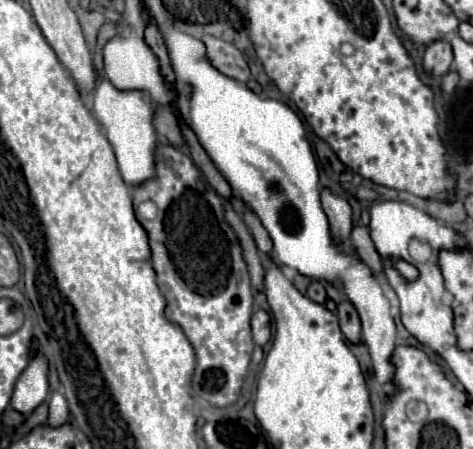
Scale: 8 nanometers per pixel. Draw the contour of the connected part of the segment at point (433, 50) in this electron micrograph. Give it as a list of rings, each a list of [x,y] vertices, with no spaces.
[[[438,39],[428,45],[424,53],[424,69],[432,75],[444,75],[452,67],[452,45],[446,39]]]

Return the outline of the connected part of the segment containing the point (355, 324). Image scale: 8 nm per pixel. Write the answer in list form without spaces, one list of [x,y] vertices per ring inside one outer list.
[[[342,301],[338,305],[338,319],[340,319],[340,329],[344,337],[350,343],[360,343],[362,341],[362,327],[360,327],[360,317],[356,309],[352,307],[350,301]]]

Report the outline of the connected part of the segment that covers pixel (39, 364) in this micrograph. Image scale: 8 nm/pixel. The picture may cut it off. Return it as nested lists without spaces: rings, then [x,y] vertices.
[[[36,357],[18,377],[10,405],[22,415],[30,415],[46,399],[48,399],[48,361],[46,357]]]

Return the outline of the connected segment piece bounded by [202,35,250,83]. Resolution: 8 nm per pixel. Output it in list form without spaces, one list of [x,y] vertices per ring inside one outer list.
[[[202,35],[202,41],[206,45],[206,57],[214,69],[218,69],[222,75],[232,77],[240,83],[246,83],[250,77],[250,69],[242,57],[242,53],[232,45],[212,35]]]

